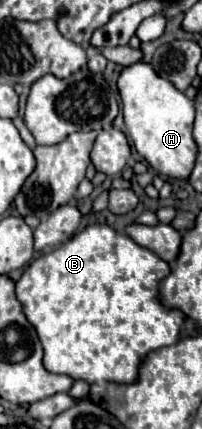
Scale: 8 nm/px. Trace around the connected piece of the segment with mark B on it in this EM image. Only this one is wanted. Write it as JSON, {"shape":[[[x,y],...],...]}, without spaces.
{"shape":[[[102,224],[84,228],[72,240],[34,260],[16,282],[16,296],[42,342],[44,368],[54,374],[72,376],[74,380],[88,380],[90,384],[104,380],[118,384],[138,382],[138,370],[146,354],[176,344],[186,320],[180,310],[170,310],[160,302],[158,284],[168,274],[170,266],[152,250]]]}

